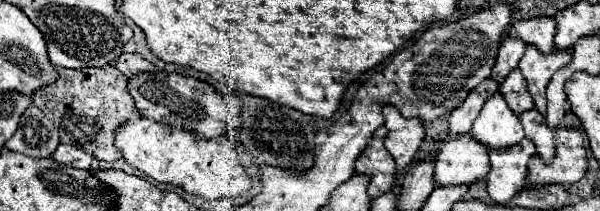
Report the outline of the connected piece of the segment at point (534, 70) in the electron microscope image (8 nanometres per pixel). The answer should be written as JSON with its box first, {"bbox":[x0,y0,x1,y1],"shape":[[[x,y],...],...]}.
{"bbox":[519,46,571,114],"shape":[[[527,46],[525,56],[519,60],[519,70],[527,82],[527,90],[535,102],[535,110],[545,114],[547,98],[545,98],[545,88],[549,84],[549,78],[563,66],[569,64],[571,52],[569,54],[537,54],[533,46]]]}

